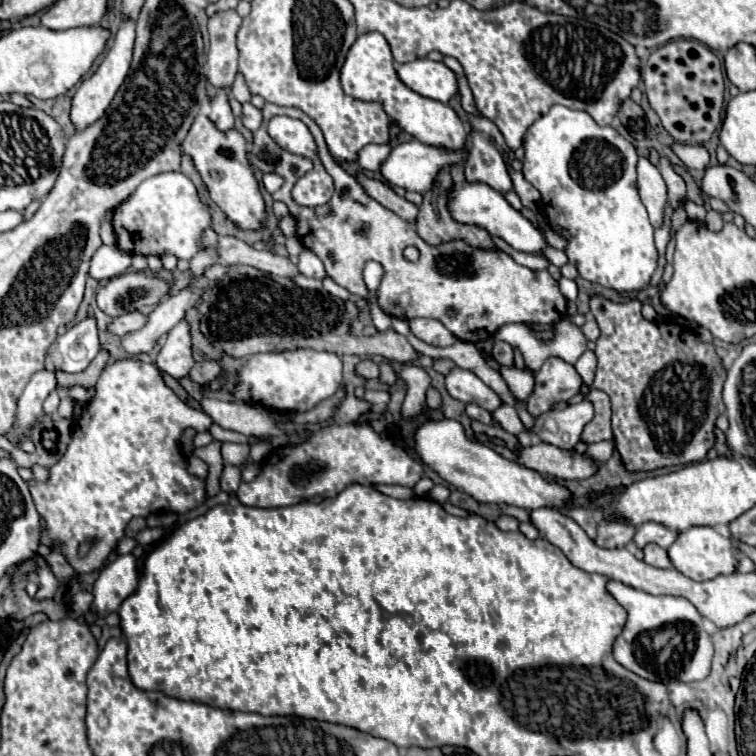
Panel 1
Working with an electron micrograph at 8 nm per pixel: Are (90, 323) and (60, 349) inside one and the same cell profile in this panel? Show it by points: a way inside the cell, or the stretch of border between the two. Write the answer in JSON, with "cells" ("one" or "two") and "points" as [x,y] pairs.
{"cells":"one","points":[[63,343]]}

